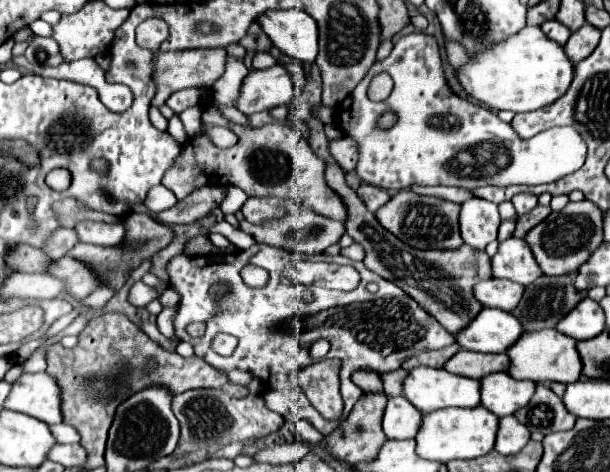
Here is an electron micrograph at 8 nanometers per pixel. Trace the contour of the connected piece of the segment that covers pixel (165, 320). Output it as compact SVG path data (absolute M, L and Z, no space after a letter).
M175 306L165 308L165 310L163 310L163 312L157 316L157 326L159 326L159 330L161 330L161 332L163 332L167 338L177 340L177 338L175 338L175 332L173 332L173 324L171 324L173 314L175 314Z

